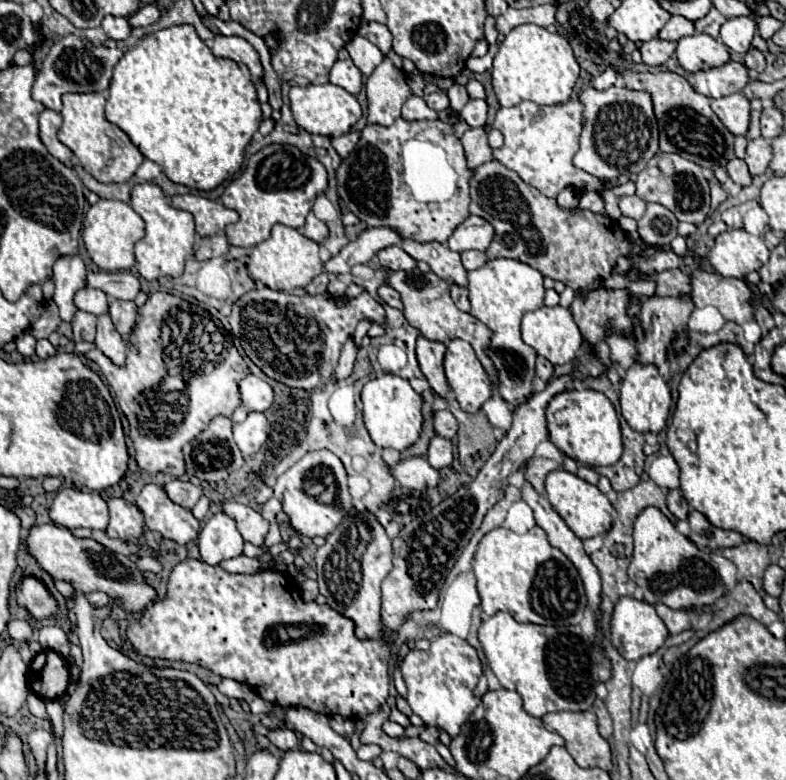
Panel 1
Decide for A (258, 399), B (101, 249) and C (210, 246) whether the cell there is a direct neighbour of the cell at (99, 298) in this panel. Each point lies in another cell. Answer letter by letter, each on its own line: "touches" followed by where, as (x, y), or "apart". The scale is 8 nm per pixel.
A: apart
B: apart
C: apart

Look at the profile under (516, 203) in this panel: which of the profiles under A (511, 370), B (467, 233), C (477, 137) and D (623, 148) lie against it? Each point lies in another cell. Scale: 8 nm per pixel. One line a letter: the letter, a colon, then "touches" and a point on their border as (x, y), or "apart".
A: touches (521, 262)
B: touches (489, 224)
C: touches (483, 163)
D: apart

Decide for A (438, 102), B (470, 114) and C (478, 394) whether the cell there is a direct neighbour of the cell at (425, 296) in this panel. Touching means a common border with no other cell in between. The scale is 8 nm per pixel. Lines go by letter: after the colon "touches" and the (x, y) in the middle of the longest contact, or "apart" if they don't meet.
A: apart
B: apart
C: touches (475, 356)

